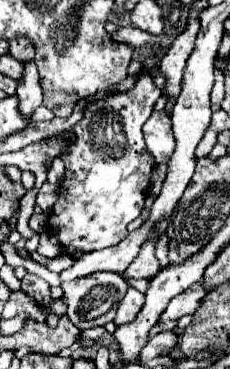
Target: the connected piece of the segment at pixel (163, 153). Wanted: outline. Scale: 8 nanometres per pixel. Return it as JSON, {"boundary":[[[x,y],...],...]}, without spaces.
{"boundary":[[[152,112],[143,126],[143,134],[146,142],[146,148],[152,152],[156,162],[168,162],[172,158],[172,152],[176,148],[170,116],[162,112]]]}

